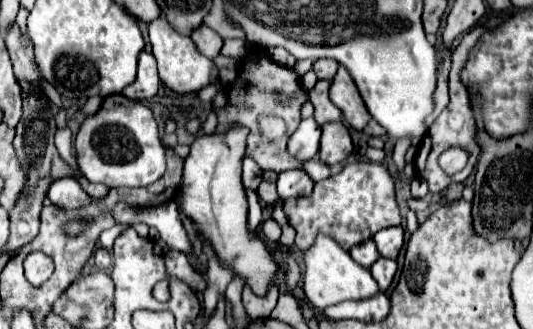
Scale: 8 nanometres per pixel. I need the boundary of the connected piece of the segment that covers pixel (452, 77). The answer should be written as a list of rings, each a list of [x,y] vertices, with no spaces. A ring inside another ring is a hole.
[[[475,27],[473,31],[465,33],[463,39],[459,41],[459,45],[453,49],[451,53],[451,71],[449,71],[449,105],[443,109],[443,113],[435,119],[435,123],[431,125],[431,129],[423,135],[421,143],[419,143],[419,149],[417,149],[417,159],[415,159],[415,167],[419,171],[419,177],[423,177],[427,183],[429,183],[429,191],[431,193],[441,193],[443,189],[447,189],[451,183],[461,183],[469,177],[469,173],[473,171],[477,159],[479,159],[479,145],[477,145],[477,125],[475,125],[475,113],[473,113],[473,107],[471,107],[471,97],[469,97],[469,89],[459,81],[459,73],[467,61],[467,53],[471,49],[471,45],[475,45],[475,41],[479,39],[483,29]],[[447,147],[463,147],[465,151],[469,151],[469,161],[467,161],[467,167],[463,171],[459,171],[457,175],[449,177],[437,163],[437,157],[447,149]]]

